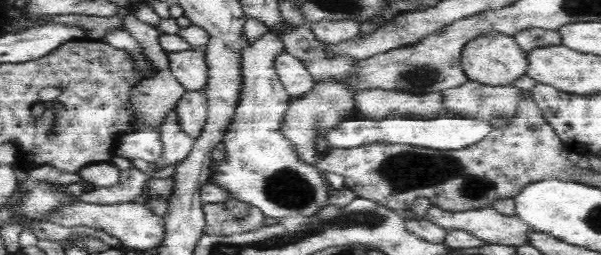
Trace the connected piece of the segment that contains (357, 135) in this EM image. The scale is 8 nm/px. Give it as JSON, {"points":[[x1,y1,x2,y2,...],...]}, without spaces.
{"points":[[448,114,434,118,400,117,382,119,350,120,327,136,335,148,358,148,369,144,408,145,411,147,433,148,436,151,457,151,488,136,492,126,489,121,454,118]]}

